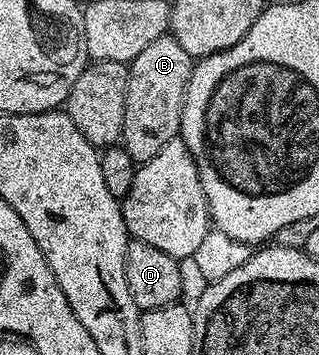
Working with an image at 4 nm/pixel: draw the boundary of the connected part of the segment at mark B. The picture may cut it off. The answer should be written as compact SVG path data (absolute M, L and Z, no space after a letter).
M167 35L148 43L134 61L129 62L128 95L124 103L124 127L121 146L132 155L136 163L152 159L164 147L175 140L182 131L182 108L186 88L192 79L195 58L180 47L173 35Z

